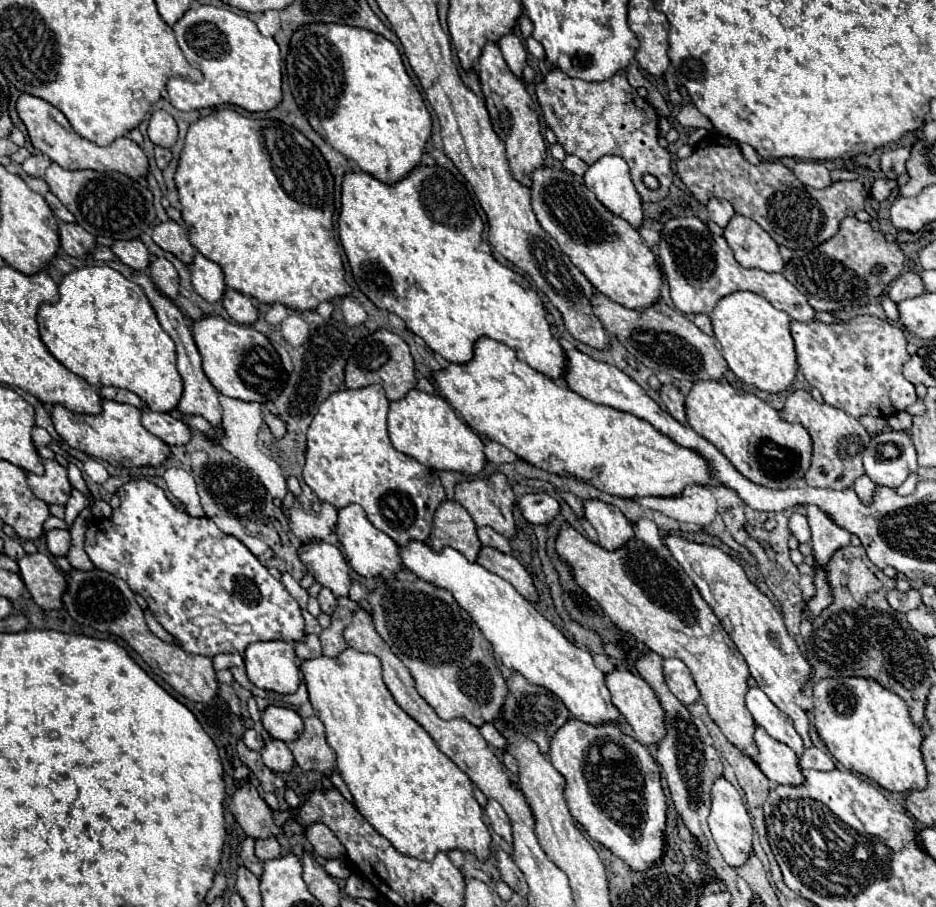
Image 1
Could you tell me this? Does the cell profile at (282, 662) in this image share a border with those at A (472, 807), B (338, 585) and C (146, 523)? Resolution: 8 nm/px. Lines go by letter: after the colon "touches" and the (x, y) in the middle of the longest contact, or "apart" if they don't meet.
A: touches (300, 672)
B: apart
C: touches (267, 641)

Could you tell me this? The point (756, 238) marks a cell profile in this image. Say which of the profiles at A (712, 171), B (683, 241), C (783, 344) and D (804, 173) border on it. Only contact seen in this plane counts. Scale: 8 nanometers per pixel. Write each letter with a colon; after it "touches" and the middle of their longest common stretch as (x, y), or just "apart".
A: touches (760, 227)
B: touches (742, 265)
C: apart
D: apart

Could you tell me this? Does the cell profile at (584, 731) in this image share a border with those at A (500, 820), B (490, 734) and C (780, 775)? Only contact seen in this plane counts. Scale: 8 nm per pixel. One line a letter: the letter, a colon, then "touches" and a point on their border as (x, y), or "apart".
A: apart
B: apart
C: apart

